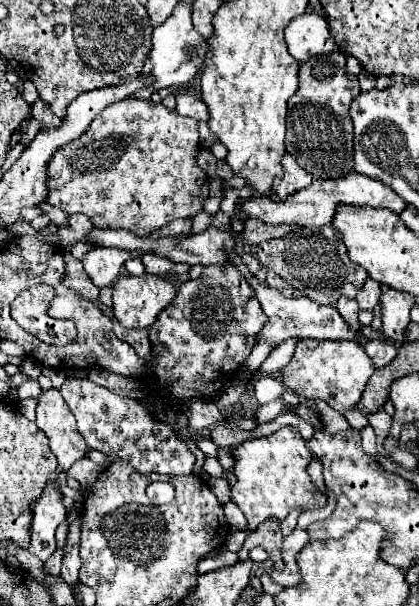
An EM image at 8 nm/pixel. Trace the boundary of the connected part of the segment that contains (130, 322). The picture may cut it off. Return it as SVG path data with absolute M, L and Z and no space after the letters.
M145 273L141 277L123 275L113 285L113 315L127 329L135 329L135 327L147 329L153 325L159 311L165 309L175 299L175 293L177 289L165 277L151 275L151 273Z

